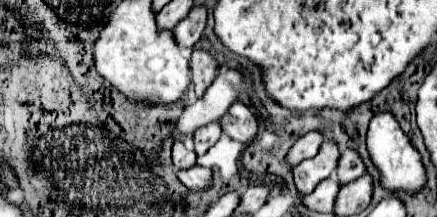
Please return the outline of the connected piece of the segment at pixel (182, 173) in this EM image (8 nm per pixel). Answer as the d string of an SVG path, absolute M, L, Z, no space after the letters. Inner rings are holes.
M194 166L190 170L178 170L178 178L180 182L190 188L190 190L206 190L210 186L210 180L212 180L212 170L208 168L202 168L202 166Z

